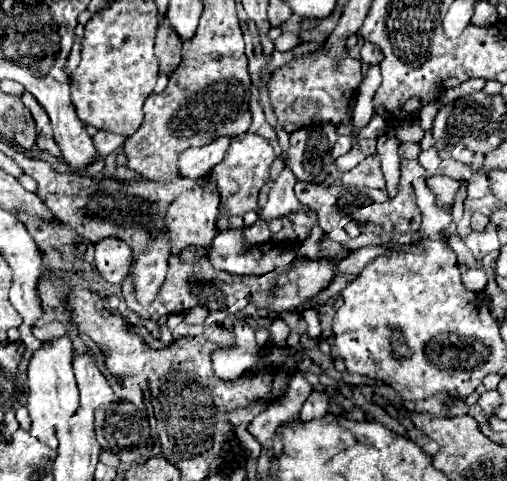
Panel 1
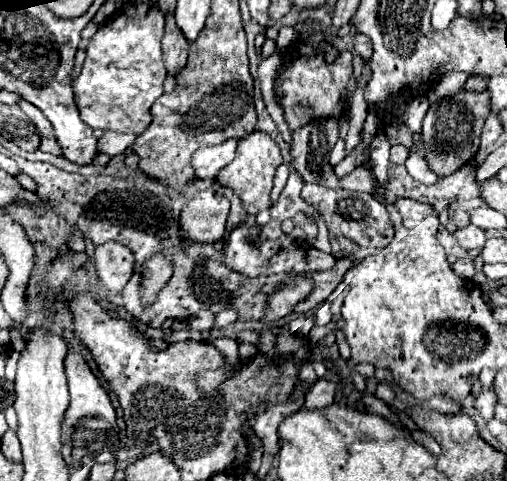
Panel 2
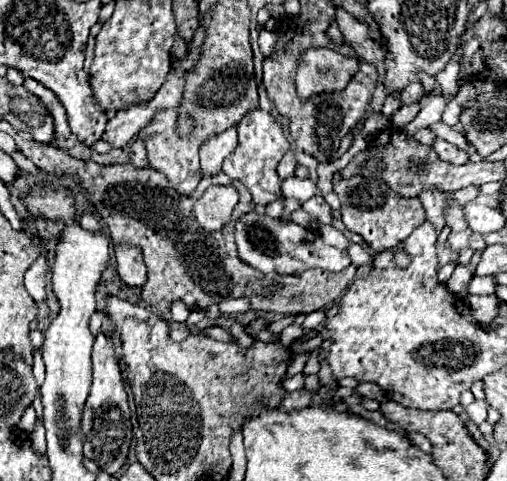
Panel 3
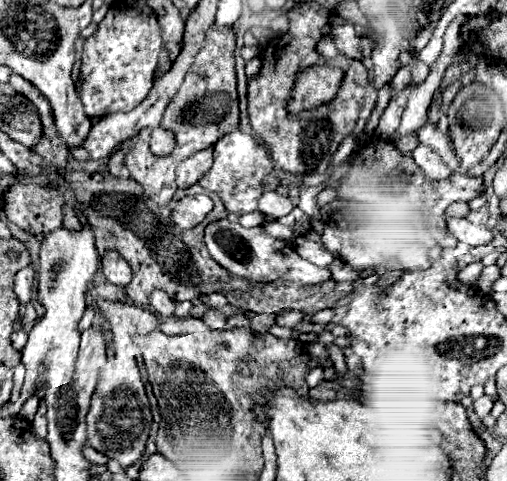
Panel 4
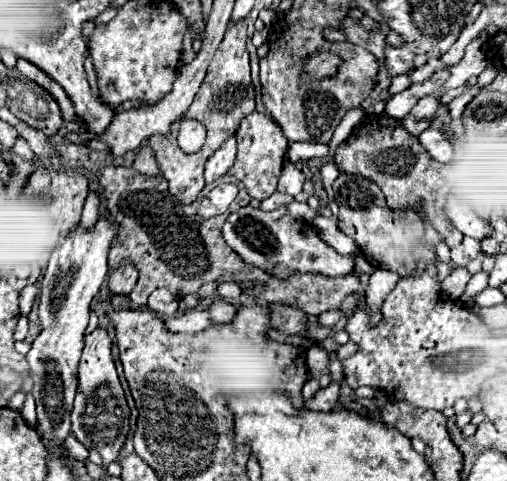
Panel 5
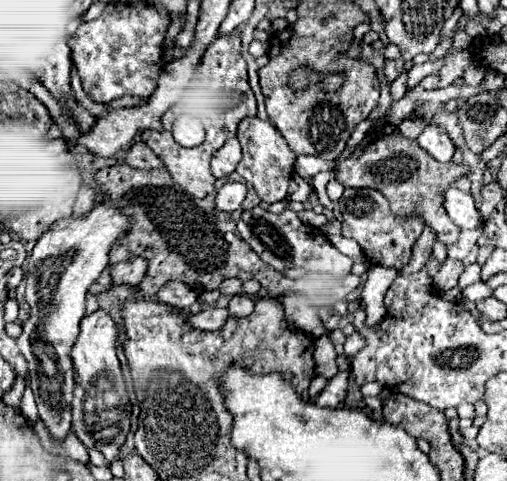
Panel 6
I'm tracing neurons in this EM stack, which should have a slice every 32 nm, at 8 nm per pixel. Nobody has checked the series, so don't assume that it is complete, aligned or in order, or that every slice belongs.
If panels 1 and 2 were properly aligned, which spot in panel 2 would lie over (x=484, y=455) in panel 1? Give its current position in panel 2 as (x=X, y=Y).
(x=485, y=458)

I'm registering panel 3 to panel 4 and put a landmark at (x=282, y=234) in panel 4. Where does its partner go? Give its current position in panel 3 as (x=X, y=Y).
(x=308, y=220)

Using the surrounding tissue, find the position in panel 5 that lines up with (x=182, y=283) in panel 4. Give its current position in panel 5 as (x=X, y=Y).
(x=187, y=279)

